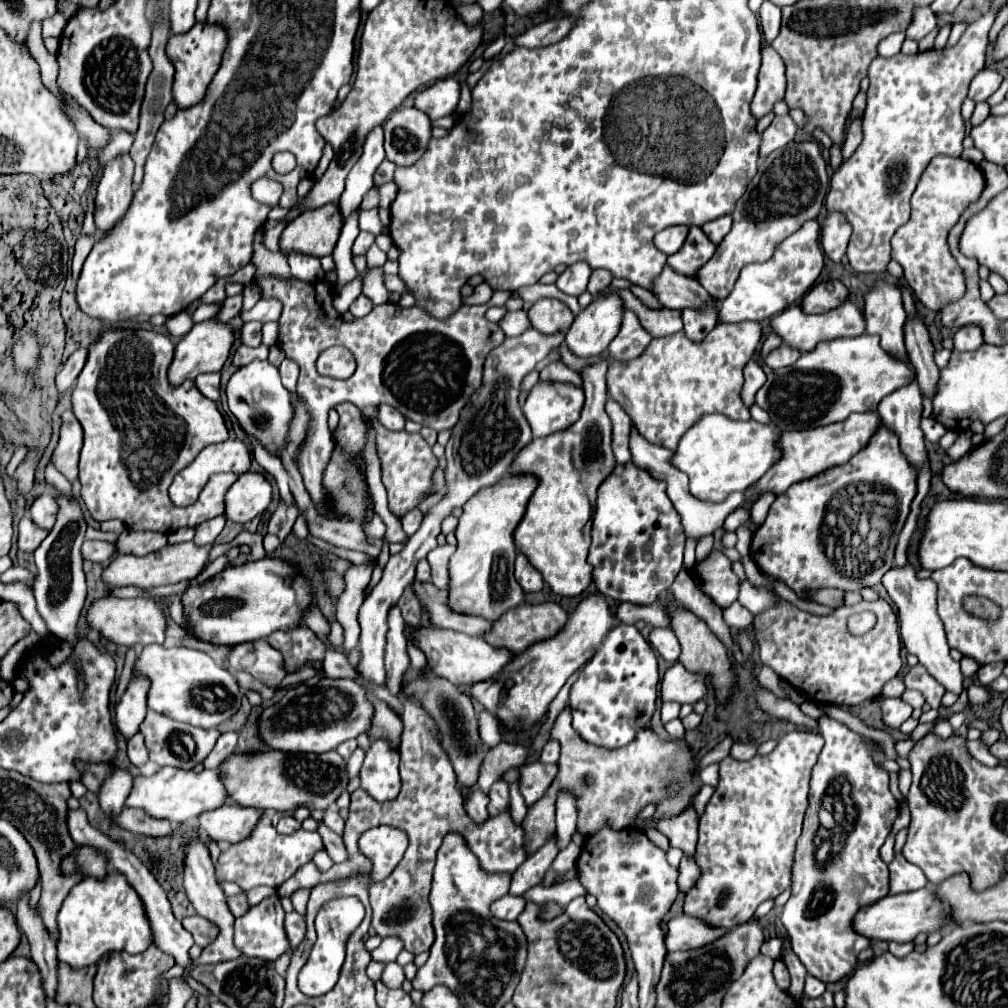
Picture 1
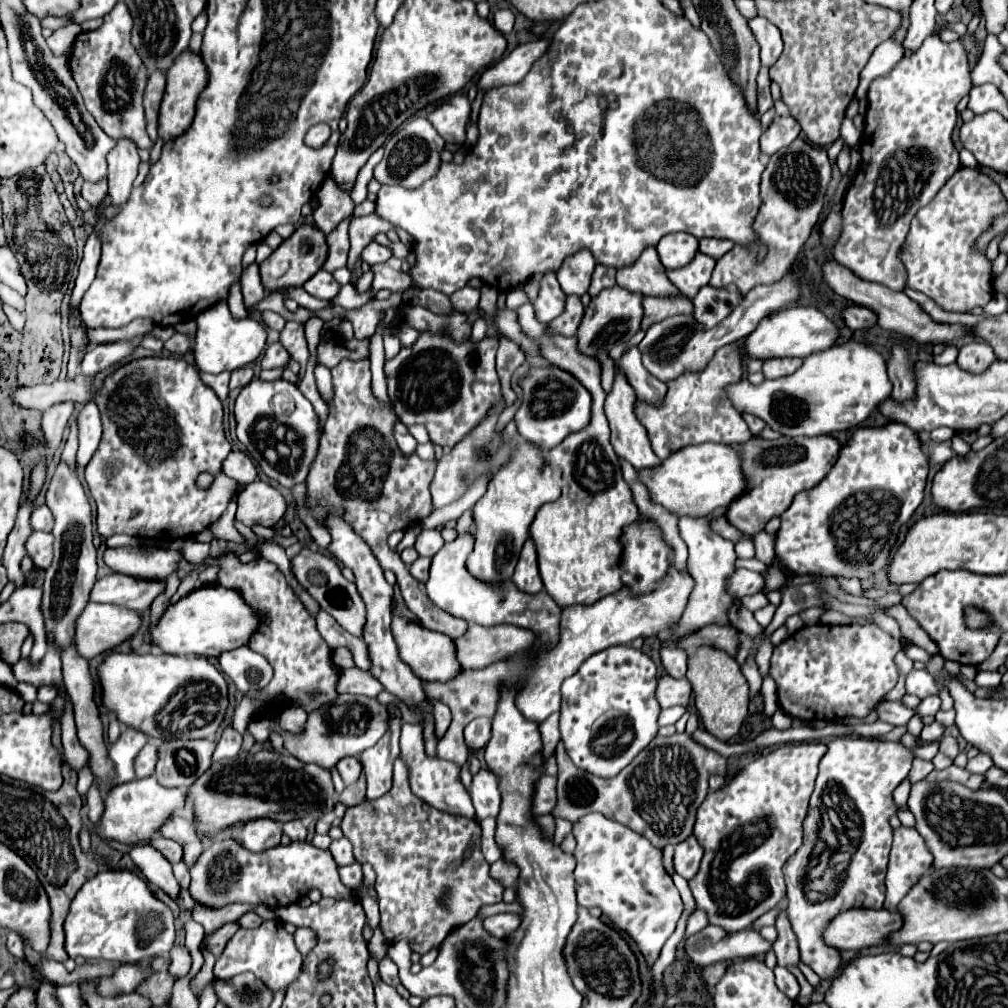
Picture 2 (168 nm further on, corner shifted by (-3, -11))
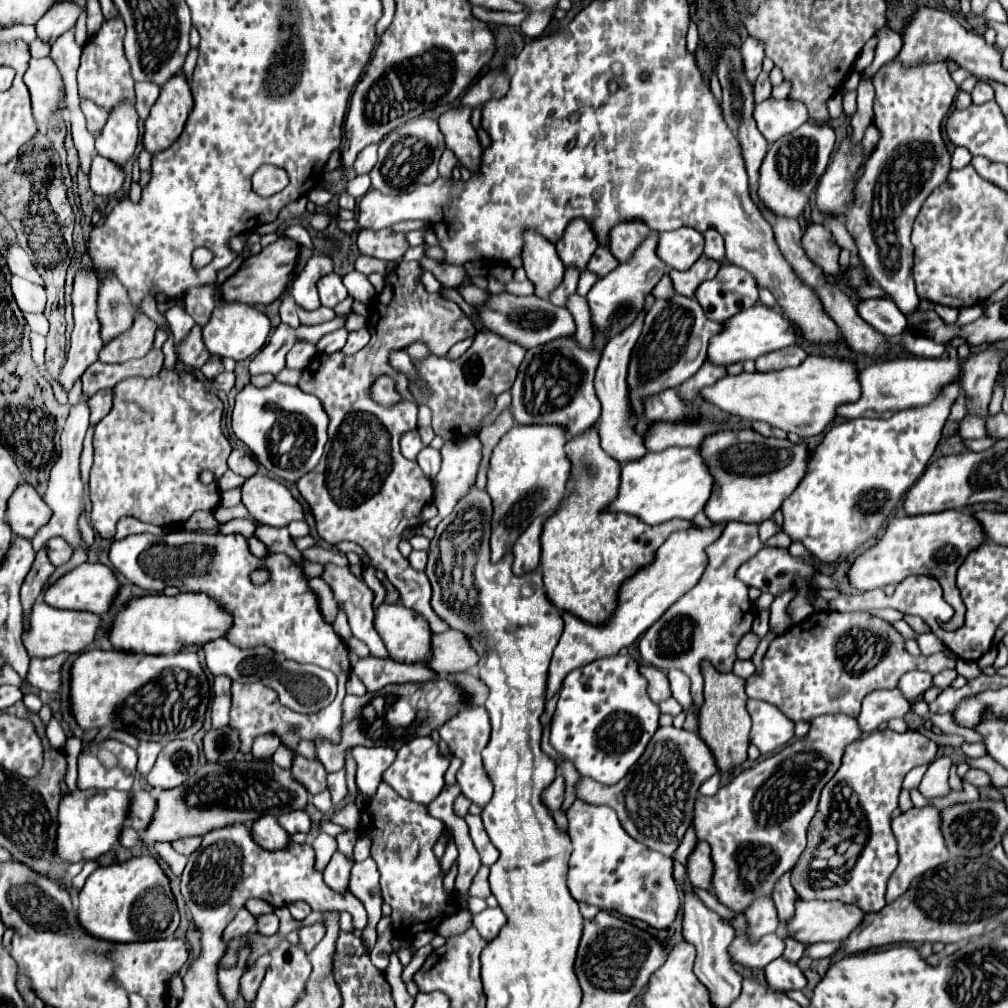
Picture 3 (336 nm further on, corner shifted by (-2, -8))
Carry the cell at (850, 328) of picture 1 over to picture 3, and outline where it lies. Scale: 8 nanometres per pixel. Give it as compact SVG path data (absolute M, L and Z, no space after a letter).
M760 303L750 309L740 311L738 315L730 317L724 323L724 331L710 339L708 359L716 365L732 365L738 361L758 359L762 353L772 353L772 351L784 349L788 345L796 345L796 341L798 341L798 333L794 329L794 323L788 321L780 311L764 307Z

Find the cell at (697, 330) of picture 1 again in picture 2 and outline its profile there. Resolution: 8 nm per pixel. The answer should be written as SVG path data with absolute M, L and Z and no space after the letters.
M703 286L699 294L693 298L693 316L697 322L705 324L707 328L717 326L721 320L725 320L733 308L737 308L743 300L743 294L733 286L715 288L715 286Z

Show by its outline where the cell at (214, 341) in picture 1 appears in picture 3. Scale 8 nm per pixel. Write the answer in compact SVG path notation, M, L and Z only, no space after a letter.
M228 303L212 311L208 325L204 325L202 329L202 341L210 353L220 357L230 357L234 361L242 361L262 349L268 333L270 333L270 321L264 313L260 313L258 309L246 303Z

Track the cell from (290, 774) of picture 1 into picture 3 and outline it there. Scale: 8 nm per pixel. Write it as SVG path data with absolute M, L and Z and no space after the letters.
M272 759L238 761L234 765L206 761L184 785L160 793L154 821L142 833L142 839L152 845L180 837L204 837L204 833L222 829L224 825L254 823L264 815L280 817L284 813L304 811L310 797L308 789L292 777L290 769L282 769Z

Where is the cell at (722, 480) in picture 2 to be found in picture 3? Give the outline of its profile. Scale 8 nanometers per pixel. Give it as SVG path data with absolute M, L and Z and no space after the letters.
M670 447L660 453L648 451L640 461L630 461L622 467L620 493L608 511L620 511L640 517L648 525L658 525L674 517L694 519L714 489L714 477L708 473L706 461L700 457L700 449L694 447Z

